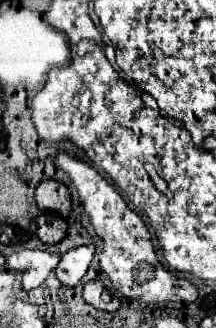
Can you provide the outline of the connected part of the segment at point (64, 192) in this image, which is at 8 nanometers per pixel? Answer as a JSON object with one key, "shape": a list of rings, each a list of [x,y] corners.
{"shape":[[[46,179],[46,181],[38,183],[36,203],[38,203],[40,211],[54,213],[64,219],[70,215],[70,207],[72,207],[68,189],[60,181],[54,181],[54,179]]]}

